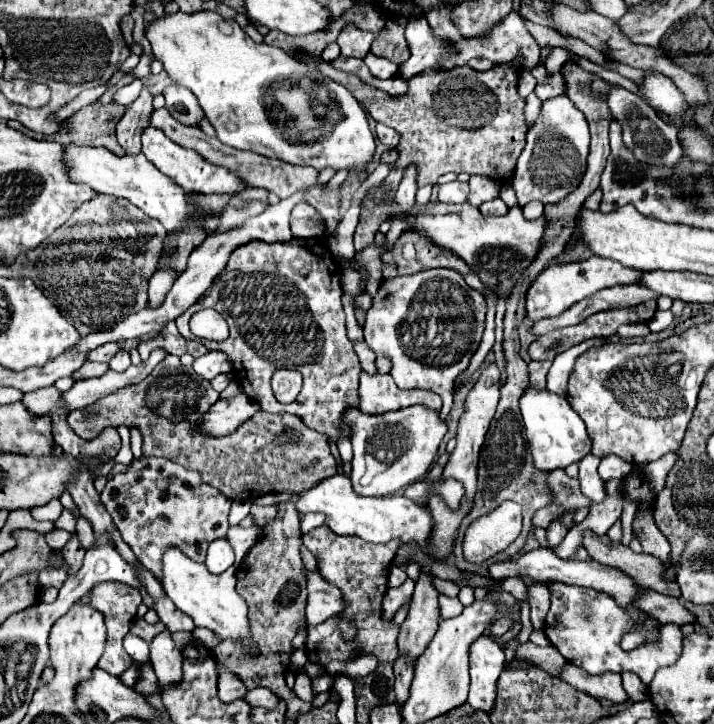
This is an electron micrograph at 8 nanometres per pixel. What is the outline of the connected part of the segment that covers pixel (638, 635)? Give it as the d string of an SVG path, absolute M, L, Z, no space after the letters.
M646 614L646 618L640 624L636 624L636 628L632 628L632 632L624 634L624 638L620 642L622 650L634 650L636 646L642 646L644 642L656 642L660 626L662 624L656 618Z

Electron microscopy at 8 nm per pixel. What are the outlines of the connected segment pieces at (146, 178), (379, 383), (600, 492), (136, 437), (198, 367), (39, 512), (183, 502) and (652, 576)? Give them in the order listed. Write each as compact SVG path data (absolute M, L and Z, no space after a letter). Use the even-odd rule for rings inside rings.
M68 144L64 152L64 164L74 182L88 184L100 194L112 194L118 198L126 198L130 204L138 206L146 216L162 222L168 234L184 230L184 222L190 218L196 218L200 222L200 228L204 228L206 234L214 234L220 226L220 212L208 214L208 212L200 212L198 208L194 208L192 202L186 198L184 188L180 188L176 182L172 182L172 178L162 174L150 160L146 160L142 152L136 156L116 156L106 148Z
M364 370L360 372L360 412L382 414L412 406L416 402L432 410L442 408L442 398L430 390L400 390L392 382L390 374L370 376Z
M588 454L580 462L580 490L586 498L594 502L602 502L606 498L604 484L598 476L598 464L600 464L600 458L596 458L594 454Z
M134 427L130 428L130 443L131 443L131 450L133 453L134 458L139 459L143 456L142 452L142 436L140 434L140 431Z
M212 350L212 352L196 358L192 368L196 370L196 374L200 374L206 380L212 380L218 374L230 374L232 372L232 364L230 364L228 356L218 352L218 350Z
M54 498L52 502L46 502L44 506L38 506L38 508L32 508L30 512L32 512L32 516L36 518L36 520L50 520L50 522L54 522L54 520L58 520L58 516L62 514L62 504L60 504L60 500L58 498Z
M142 458L132 460L128 472L116 474L112 480L108 480L106 488L102 490L102 504L112 516L114 526L120 530L124 542L132 548L132 552L138 556L140 564L146 570L152 570L160 582L160 562L166 546L180 548L188 558L196 562L204 562L206 548L216 538L224 538L228 532L228 512L230 512L230 500L224 498L220 490L214 486L208 486L202 482L200 474L196 470L188 470L168 458Z
M584 530L582 546L588 550L592 560L626 572L636 582L640 582L640 586L646 586L648 590L654 590L666 596L680 598L680 586L676 584L676 580L668 582L660 578L660 574L664 572L664 566L650 554L644 554L644 552L636 554L630 548L618 542L612 542L608 536L598 536L592 530Z

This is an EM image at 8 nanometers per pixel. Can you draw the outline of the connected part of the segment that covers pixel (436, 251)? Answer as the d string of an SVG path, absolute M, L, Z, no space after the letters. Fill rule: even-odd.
M408 230L404 232L392 252L384 252L386 262L396 262L400 276L416 274L430 268L450 268L458 274L466 276L470 274L468 264L462 258L456 258L450 250L444 250L442 246L432 246L428 238L420 238L420 234Z

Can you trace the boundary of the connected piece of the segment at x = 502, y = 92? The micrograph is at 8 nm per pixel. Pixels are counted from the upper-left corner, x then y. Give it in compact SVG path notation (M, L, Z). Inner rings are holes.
M340 16L340 20L336 20L332 24L332 28L328 28L324 32L308 34L308 36L288 36L284 32L270 30L264 36L264 42L280 46L282 50L286 50L288 54L294 54L294 56L296 54L298 56L312 54L318 60L318 68L322 74L326 74L334 82L340 82L342 86L346 86L352 92L352 96L368 110L368 114L376 122L382 122L390 128L394 128L402 136L400 144L398 144L400 156L394 162L394 168L390 170L386 180L374 190L376 208L360 212L360 222L354 232L356 252L362 252L366 246L370 246L374 242L374 234L380 228L380 224L390 218L390 208L384 208L384 202L388 202L388 192L390 194L396 192L396 188L402 182L404 172L410 164L414 164L418 170L416 182L424 182L424 184L434 184L446 172L454 172L454 174L466 172L470 176L478 174L478 176L486 176L486 178L500 182L500 186L508 184L508 180L514 176L516 160L524 148L526 132L528 132L528 122L524 118L524 102L526 100L520 98L516 92L516 76L518 76L516 66L498 64L488 72L460 70L462 74L468 74L468 76L464 76L464 82L466 82L464 92L456 92L456 94L442 86L442 78L440 78L442 72L430 72L430 74L424 72L420 76L414 76L408 82L410 88L408 88L406 96L392 98L386 92L364 84L360 78L356 78L356 74L344 74L342 70L332 68L332 64L322 58L322 50L328 44L336 42L336 38L342 30L342 24L344 24L344 20ZM460 112L466 114L468 122L464 122L462 126L458 124L460 120L456 120L454 124L448 124L448 120L452 122L454 118L458 118Z

